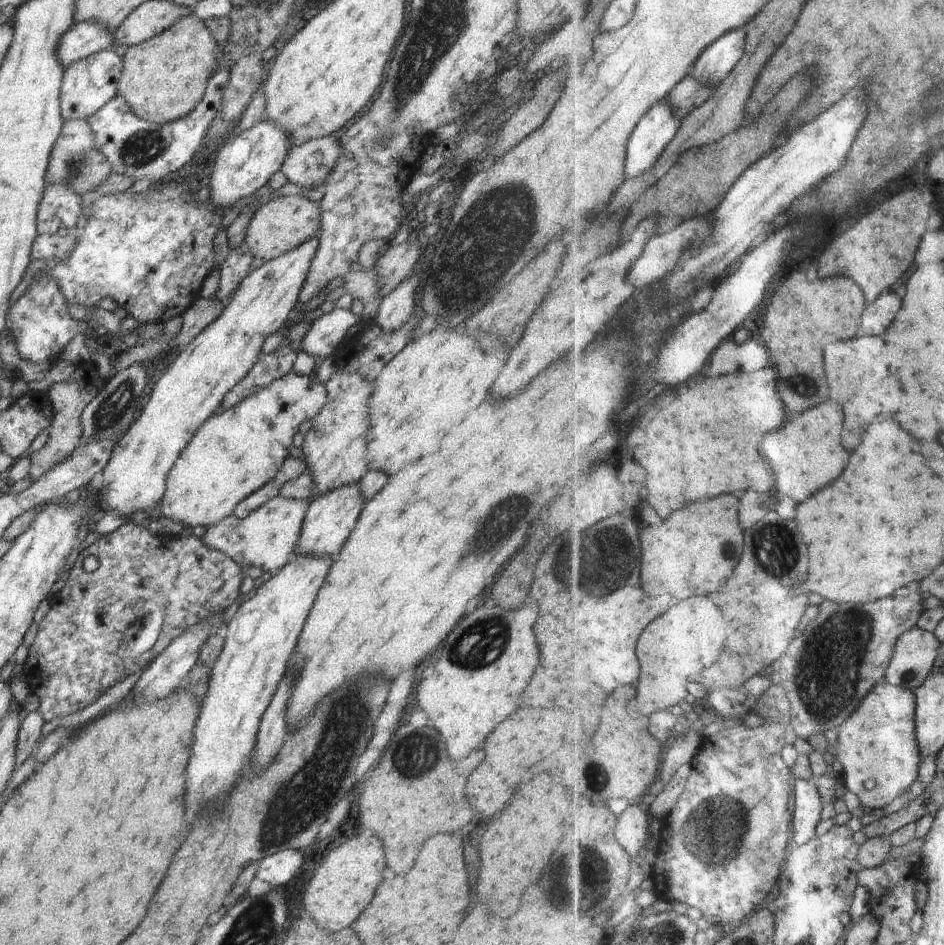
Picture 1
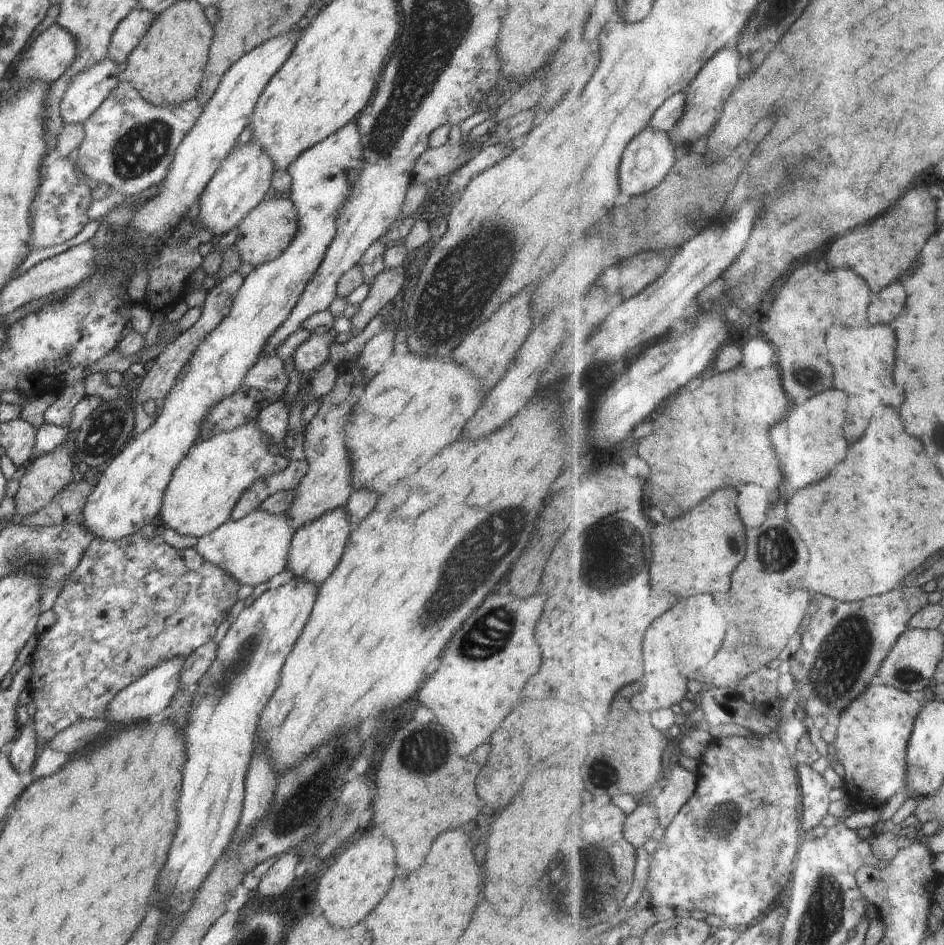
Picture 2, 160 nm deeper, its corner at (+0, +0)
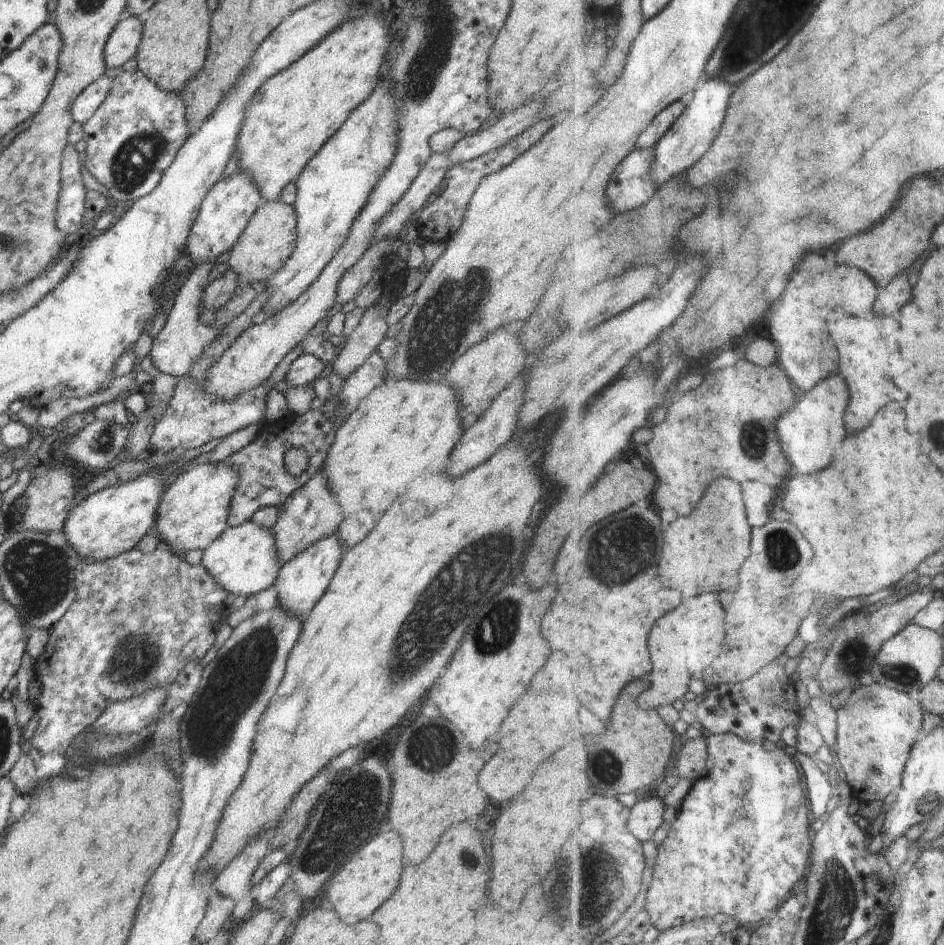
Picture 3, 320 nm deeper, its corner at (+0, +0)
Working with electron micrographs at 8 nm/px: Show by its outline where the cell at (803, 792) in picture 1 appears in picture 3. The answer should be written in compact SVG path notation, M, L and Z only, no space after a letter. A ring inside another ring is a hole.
M804 753L798 754L797 760L802 764L801 768L808 775L808 788L810 790L810 798L812 798L812 810L816 818L822 818L828 812L830 800L834 798L834 788L830 775L822 772L820 766L816 764L816 760L812 760L811 756Z

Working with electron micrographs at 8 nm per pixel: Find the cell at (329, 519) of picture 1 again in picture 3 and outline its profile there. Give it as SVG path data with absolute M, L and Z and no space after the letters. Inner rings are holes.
M336 532L312 543L305 551L301 551L299 555L281 566L273 584L279 607L292 617L304 619L328 588L344 552Z

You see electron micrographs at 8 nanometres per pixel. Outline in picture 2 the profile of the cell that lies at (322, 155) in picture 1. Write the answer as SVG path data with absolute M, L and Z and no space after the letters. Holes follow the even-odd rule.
M352 120L322 142L304 151L288 167L287 173L291 176L291 189L287 198L295 204L298 211L299 225L295 237L276 260L256 267L244 279L240 290L237 290L228 316L224 317L221 323L197 346L186 364L184 372L178 376L177 382L165 396L158 418L151 427L148 427L148 430L141 435L134 436L110 461L107 470L102 473L94 490L88 495L80 514L78 524L82 528L99 539L117 541L128 535L140 533L140 528L150 522L157 523L164 491L169 485L174 469L200 439L201 422L206 418L209 410L220 400L234 394L240 388L248 369L252 368L263 354L267 340L279 326L284 324L288 315L294 310L308 281L324 260L330 243L336 236L336 223L341 206L344 206L349 189L353 187L363 170L365 163L363 150L359 126L356 120Z

